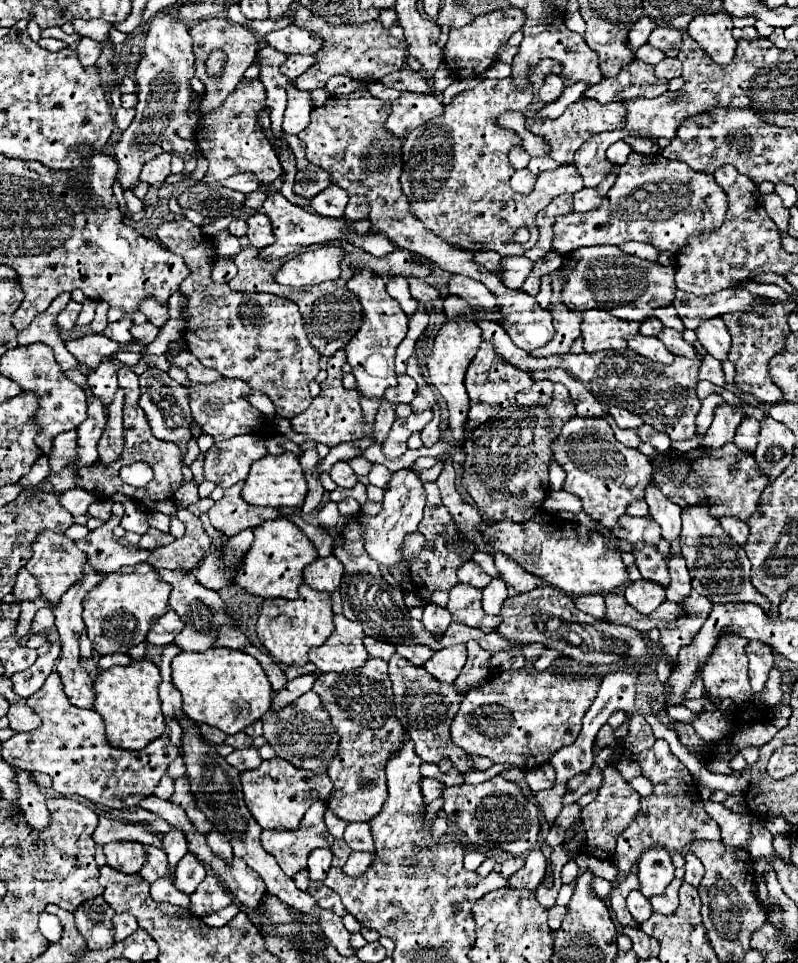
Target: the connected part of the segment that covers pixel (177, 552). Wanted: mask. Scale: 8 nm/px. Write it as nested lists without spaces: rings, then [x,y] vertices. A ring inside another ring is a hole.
[[[178,510],[176,518],[184,522],[186,534],[168,546],[152,550],[148,556],[148,562],[154,568],[194,570],[200,558],[204,558],[212,548],[212,538],[204,532],[202,522],[188,510]]]

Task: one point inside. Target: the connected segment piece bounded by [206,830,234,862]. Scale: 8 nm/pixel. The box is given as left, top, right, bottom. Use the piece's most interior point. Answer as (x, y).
(219, 844)

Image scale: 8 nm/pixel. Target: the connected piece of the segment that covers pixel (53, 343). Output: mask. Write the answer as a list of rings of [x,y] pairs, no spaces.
[[[70,294],[58,296],[46,312],[42,312],[38,318],[34,318],[32,324],[26,330],[20,332],[20,344],[46,342],[54,350],[56,360],[64,370],[76,368],[76,358],[66,350],[64,340],[60,338],[60,332],[58,332],[58,326],[56,326],[56,316],[60,314],[60,308],[64,310],[64,306],[68,302],[70,302]]]

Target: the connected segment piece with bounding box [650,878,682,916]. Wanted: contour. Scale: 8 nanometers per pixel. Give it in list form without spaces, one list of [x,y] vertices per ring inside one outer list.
[[[674,878],[674,880],[668,884],[668,888],[664,890],[664,894],[652,896],[652,898],[650,898],[652,910],[658,912],[658,914],[666,914],[666,916],[674,914],[676,908],[678,908],[678,890],[680,890],[680,886],[682,886],[682,880],[676,880],[676,878]]]

